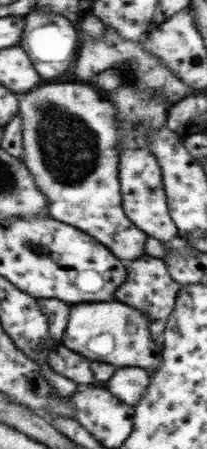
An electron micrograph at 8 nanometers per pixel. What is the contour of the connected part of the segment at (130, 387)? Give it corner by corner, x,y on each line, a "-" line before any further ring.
137,366
116,367
113,376
105,381
105,384
109,385
111,394
124,404
137,407
151,384
149,376
150,373
147,370

